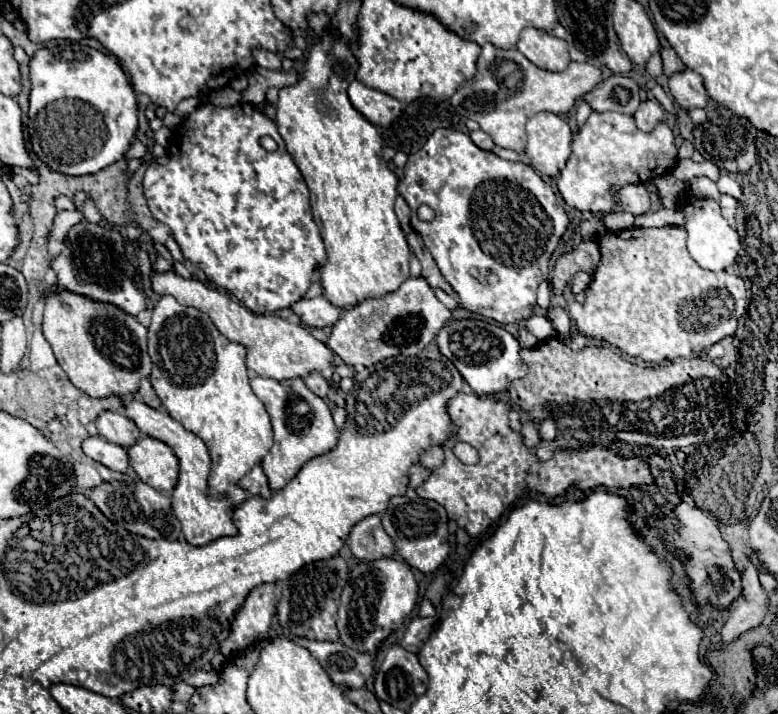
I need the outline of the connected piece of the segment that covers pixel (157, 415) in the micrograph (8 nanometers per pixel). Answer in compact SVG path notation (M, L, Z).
M130 401L128 405L124 405L124 415L138 425L142 435L164 441L174 451L174 455L178 457L180 475L178 475L178 485L172 491L172 513L180 521L186 541L196 545L196 541L198 541L196 537L204 535L204 545L206 545L206 543L210 543L210 541L214 541L218 537L236 535L236 527L234 527L232 517L230 517L232 507L226 505L226 501L212 501L212 497L210 497L210 493L206 489L208 487L208 475L210 475L210 455L208 455L208 449L202 443L202 439L196 437L194 433L186 431L168 413L156 411L156 409L148 407L142 401Z

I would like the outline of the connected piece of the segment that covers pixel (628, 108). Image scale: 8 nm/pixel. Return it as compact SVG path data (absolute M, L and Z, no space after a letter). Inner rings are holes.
M612 75L586 93L584 101L592 107L592 111L618 111L624 115L634 115L640 105L638 85L630 77Z

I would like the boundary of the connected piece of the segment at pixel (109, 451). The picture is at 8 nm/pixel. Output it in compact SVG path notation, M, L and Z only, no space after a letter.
M88 437L82 443L82 449L90 459L106 465L112 471L122 471L122 473L130 471L126 449L120 445L108 443L104 437Z

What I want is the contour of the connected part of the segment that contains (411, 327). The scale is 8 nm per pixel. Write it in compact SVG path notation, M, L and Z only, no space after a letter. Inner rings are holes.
M424 275L408 277L396 291L382 297L364 299L362 303L344 309L340 321L332 327L328 347L346 365L364 367L394 355L418 355L434 341L440 327L444 327L452 315L454 311L436 299L434 289L428 285Z

